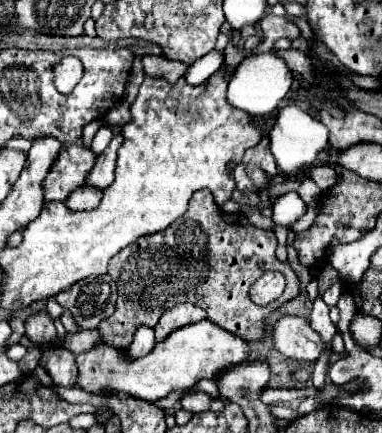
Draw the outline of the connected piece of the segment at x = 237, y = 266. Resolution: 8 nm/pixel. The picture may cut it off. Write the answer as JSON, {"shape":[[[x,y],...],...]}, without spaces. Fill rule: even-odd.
{"shape":[[[199,189],[193,193],[191,205],[181,219],[173,221],[161,233],[143,235],[137,239],[137,243],[131,243],[125,247],[125,251],[117,253],[109,261],[109,275],[117,283],[119,299],[115,313],[103,319],[97,331],[105,343],[129,347],[135,327],[155,327],[163,311],[177,303],[189,301],[205,309],[207,319],[229,333],[239,335],[245,341],[257,341],[263,337],[263,321],[267,315],[299,293],[299,277],[289,273],[291,269],[275,257],[275,249],[277,239],[271,231],[253,227],[245,213],[221,213],[221,209],[213,203],[213,195],[209,195],[205,189]],[[191,263],[207,267],[207,279],[191,277]],[[267,271],[283,271],[287,277],[287,287],[277,301],[261,307],[251,301],[249,289]]]}

